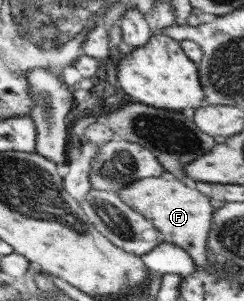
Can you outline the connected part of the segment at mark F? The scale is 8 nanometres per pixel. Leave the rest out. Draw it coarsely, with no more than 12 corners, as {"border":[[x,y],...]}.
{"border":[[164,176],[122,186],[162,242],[210,269],[209,198]]}

